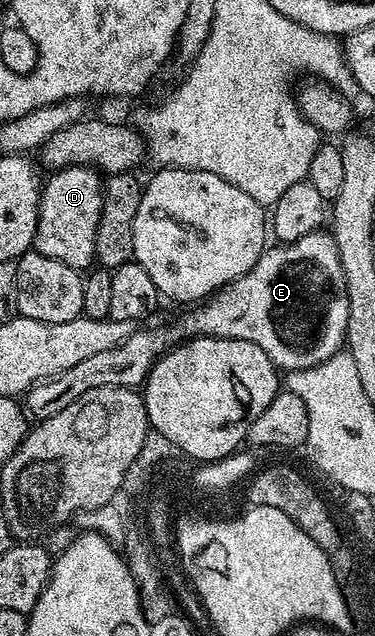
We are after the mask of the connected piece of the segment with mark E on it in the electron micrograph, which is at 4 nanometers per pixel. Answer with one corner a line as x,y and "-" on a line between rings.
324,230
312,231
307,237
299,237
294,243
266,246
261,252
259,261
255,261
252,269
235,281
226,283
219,291
214,291
200,305
194,306
182,319
169,323
166,327
157,327
154,331
134,330
132,337
115,349
103,349
103,353
95,353
95,357
87,357
79,361
67,373
59,373
55,377
45,379
30,387
24,396
23,403
28,414
40,421
67,409
71,401
83,397
87,389
96,387
131,387
140,388
144,384
149,370
166,351
178,346
182,341
208,337
210,339
238,339
251,341
271,357
271,361
282,372
302,371
329,358
346,346
349,334
349,290
345,284
345,274
341,264
341,251
337,247
336,238

